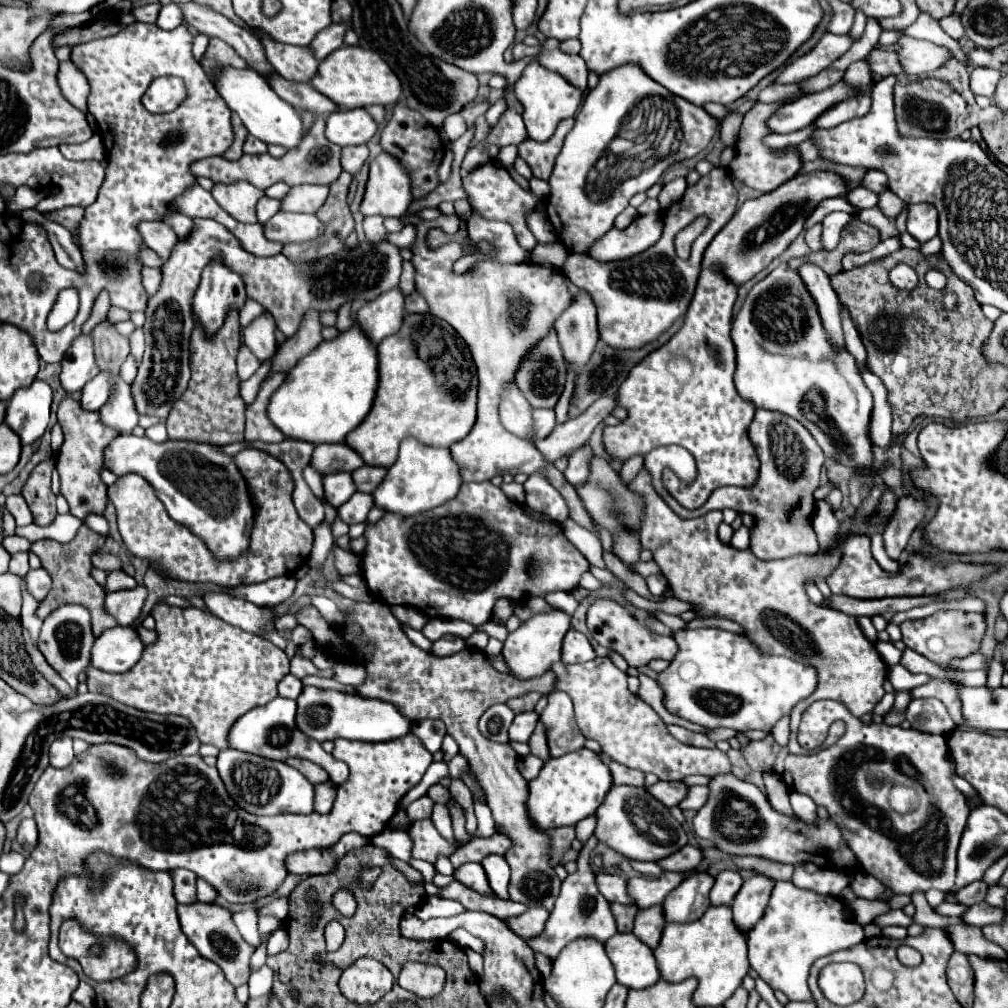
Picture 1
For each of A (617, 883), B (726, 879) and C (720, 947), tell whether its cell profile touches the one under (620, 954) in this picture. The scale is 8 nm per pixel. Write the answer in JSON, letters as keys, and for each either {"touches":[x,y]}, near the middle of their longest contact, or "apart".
{"A":"apart","B":"apart","C":{"touches":[657,964]}}

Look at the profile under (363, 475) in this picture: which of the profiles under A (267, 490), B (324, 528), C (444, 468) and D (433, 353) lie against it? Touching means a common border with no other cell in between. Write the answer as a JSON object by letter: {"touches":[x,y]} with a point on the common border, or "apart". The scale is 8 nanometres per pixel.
{"A":"apart","B":"apart","C":{"touches":[382,480]},"D":{"touches":[376,465]}}

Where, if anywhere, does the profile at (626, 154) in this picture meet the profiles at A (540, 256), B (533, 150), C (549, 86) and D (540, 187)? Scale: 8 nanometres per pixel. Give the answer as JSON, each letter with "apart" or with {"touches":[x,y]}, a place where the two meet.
{"A":{"touches":[563,245]},"B":{"touches":[560,149]},"C":{"touches":[577,110]},"D":{"touches":[548,190]}}

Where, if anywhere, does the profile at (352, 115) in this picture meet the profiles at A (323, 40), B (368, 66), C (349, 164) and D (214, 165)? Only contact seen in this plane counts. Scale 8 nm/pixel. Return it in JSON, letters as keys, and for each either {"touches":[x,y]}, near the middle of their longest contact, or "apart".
{"A":"apart","B":{"touches":[353,108]},"C":{"touches":[354,145]},"D":{"touches":[329,138]}}

